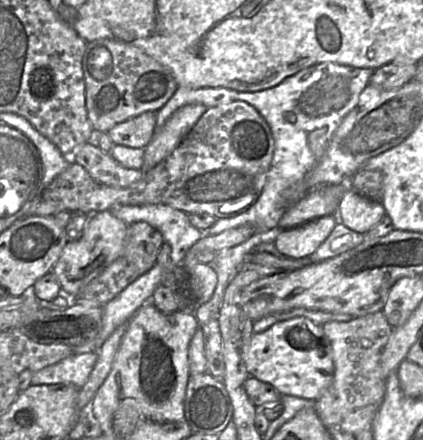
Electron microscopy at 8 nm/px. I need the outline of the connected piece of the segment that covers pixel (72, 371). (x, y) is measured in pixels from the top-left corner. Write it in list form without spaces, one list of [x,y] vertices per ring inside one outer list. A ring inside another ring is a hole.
[[[97,352],[73,353],[56,364],[33,372],[31,384],[72,384],[80,389],[88,380],[98,359]]]

